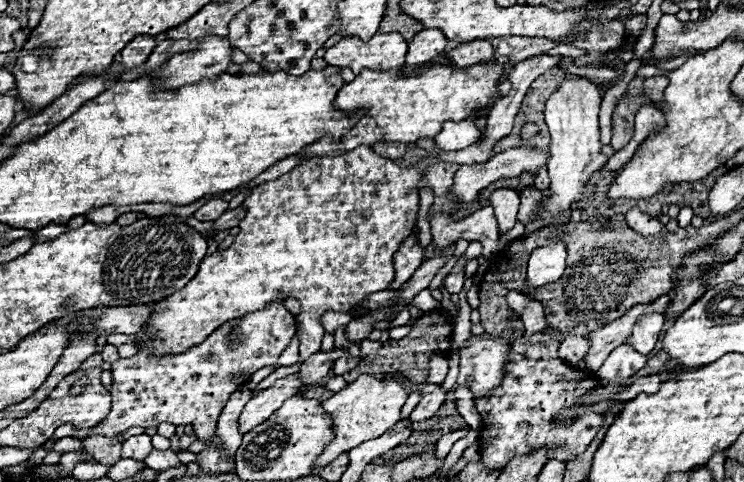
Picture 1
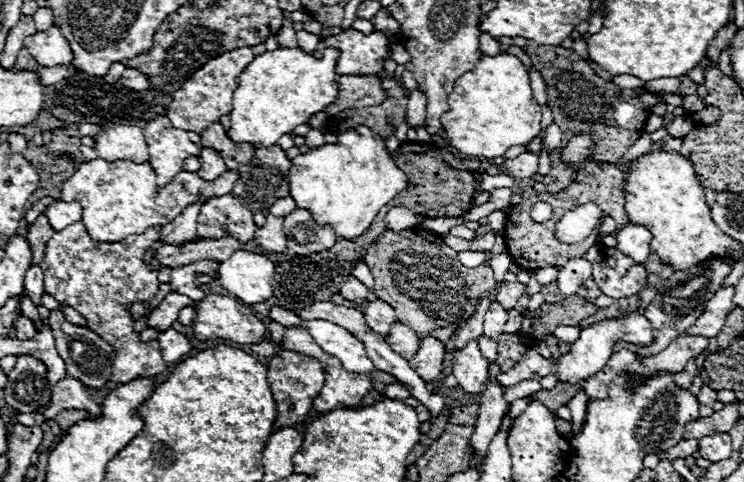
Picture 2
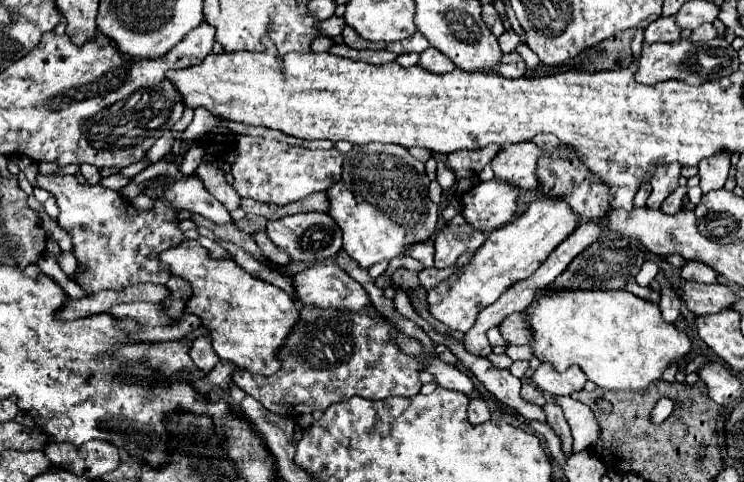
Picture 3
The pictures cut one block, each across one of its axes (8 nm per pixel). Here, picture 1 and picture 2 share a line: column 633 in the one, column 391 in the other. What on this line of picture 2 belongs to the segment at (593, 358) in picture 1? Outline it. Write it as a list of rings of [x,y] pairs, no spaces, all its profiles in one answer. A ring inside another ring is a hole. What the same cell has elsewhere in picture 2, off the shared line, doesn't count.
[[[374,300],[366,306],[366,322],[370,324],[370,328],[374,328],[378,334],[386,336],[390,332],[390,326],[396,322],[396,312],[394,308],[390,308],[390,304],[382,302],[382,300]]]

